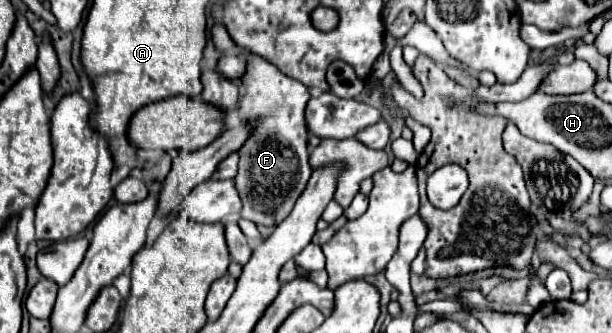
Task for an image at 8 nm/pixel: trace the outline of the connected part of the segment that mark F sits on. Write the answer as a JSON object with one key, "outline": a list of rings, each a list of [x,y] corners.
{"outline":[[[250,52],[242,54],[246,62],[250,62],[250,70],[242,78],[246,94],[240,100],[238,116],[242,122],[256,122],[256,130],[240,150],[240,168],[234,178],[244,202],[240,216],[256,224],[278,226],[294,208],[294,202],[306,188],[312,174],[308,130],[304,120],[310,92],[302,82],[282,74],[264,58]]]}

